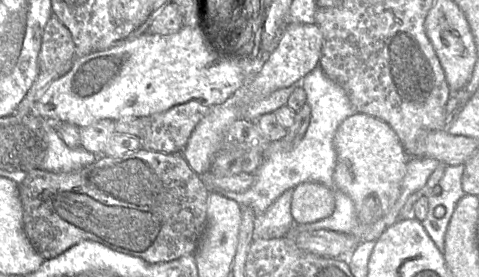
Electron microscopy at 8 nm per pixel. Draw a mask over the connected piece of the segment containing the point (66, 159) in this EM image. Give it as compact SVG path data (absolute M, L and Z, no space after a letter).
M45 118L40 120L47 142L46 155L39 165L40 169L68 173L93 163L99 157L86 151L82 146L69 148L58 134L53 122Z

